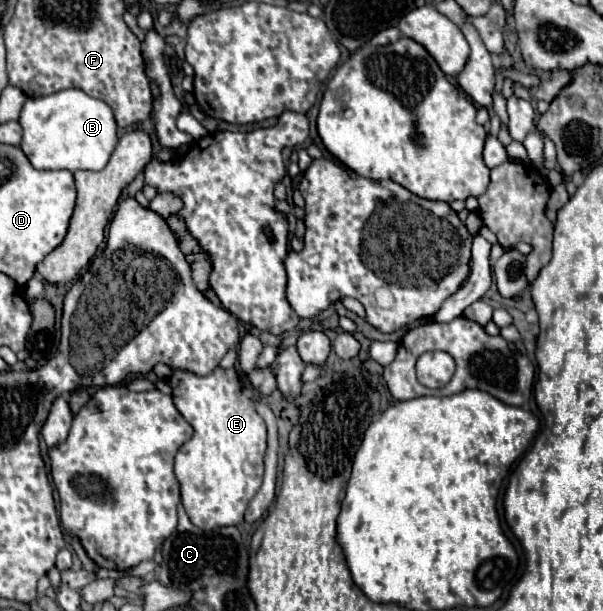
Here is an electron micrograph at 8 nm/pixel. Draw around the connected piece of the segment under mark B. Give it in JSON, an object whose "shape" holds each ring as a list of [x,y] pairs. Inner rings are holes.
{"shape":[[[60,90],[44,98],[28,98],[18,122],[24,130],[20,148],[38,170],[102,170],[118,142],[112,108],[82,90]]]}

